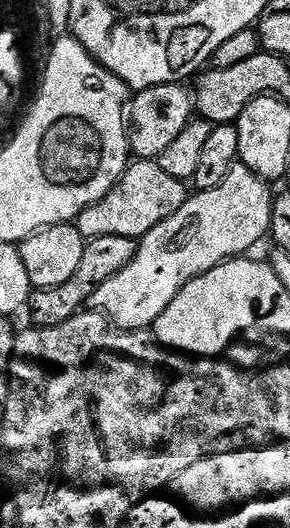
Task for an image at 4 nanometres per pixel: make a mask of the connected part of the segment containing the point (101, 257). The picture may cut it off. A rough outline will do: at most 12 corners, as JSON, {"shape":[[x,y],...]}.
{"shape":[[124,236],[87,241],[76,276],[34,290],[35,326],[59,326],[138,251]]}

